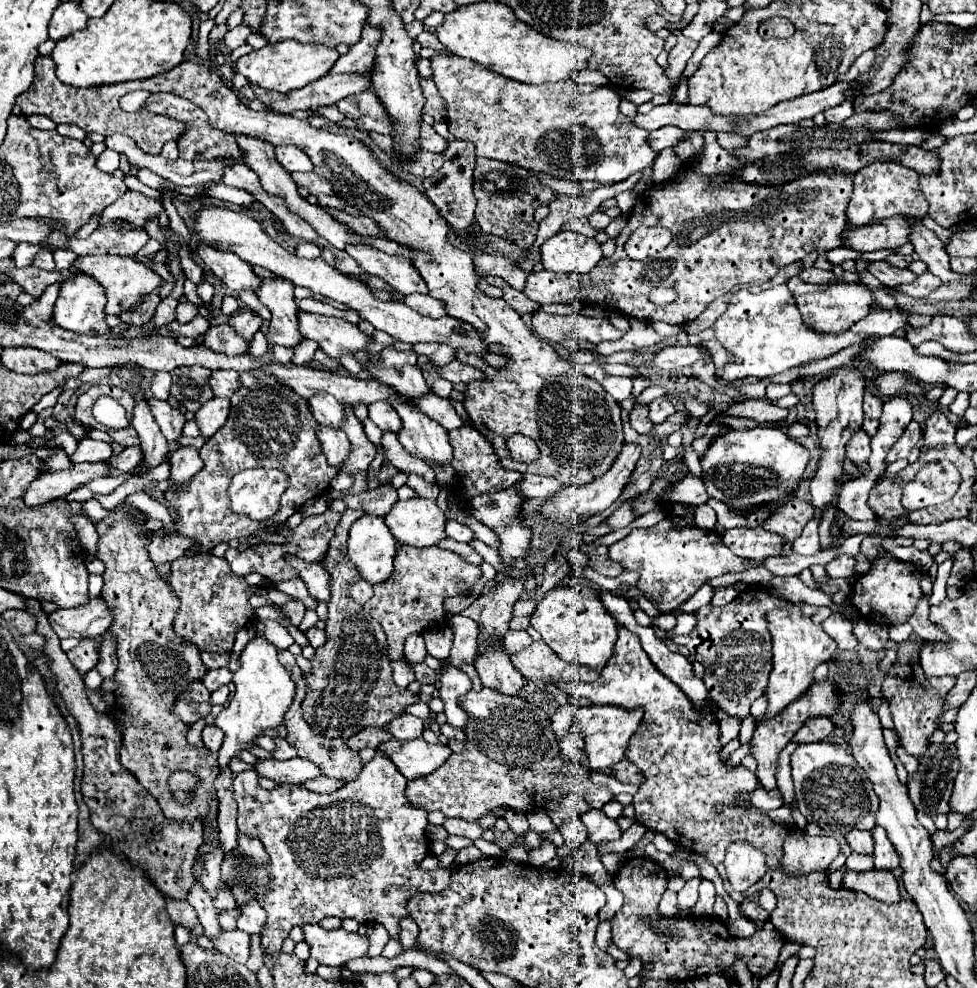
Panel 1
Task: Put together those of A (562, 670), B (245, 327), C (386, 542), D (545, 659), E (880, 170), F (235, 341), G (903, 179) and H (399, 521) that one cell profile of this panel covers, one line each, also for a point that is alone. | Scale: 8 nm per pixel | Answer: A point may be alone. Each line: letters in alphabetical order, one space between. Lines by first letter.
A D
B
C
E G
F
H

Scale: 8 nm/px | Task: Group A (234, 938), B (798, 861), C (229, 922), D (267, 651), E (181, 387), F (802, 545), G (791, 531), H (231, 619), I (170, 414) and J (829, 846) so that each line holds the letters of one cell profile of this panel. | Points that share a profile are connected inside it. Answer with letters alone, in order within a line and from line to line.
A
B J
C
D
E
F
G
H
I

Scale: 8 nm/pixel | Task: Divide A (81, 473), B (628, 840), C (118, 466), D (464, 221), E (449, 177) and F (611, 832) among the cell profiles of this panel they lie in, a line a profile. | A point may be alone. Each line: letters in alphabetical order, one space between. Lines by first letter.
A
B
C
D E
F

